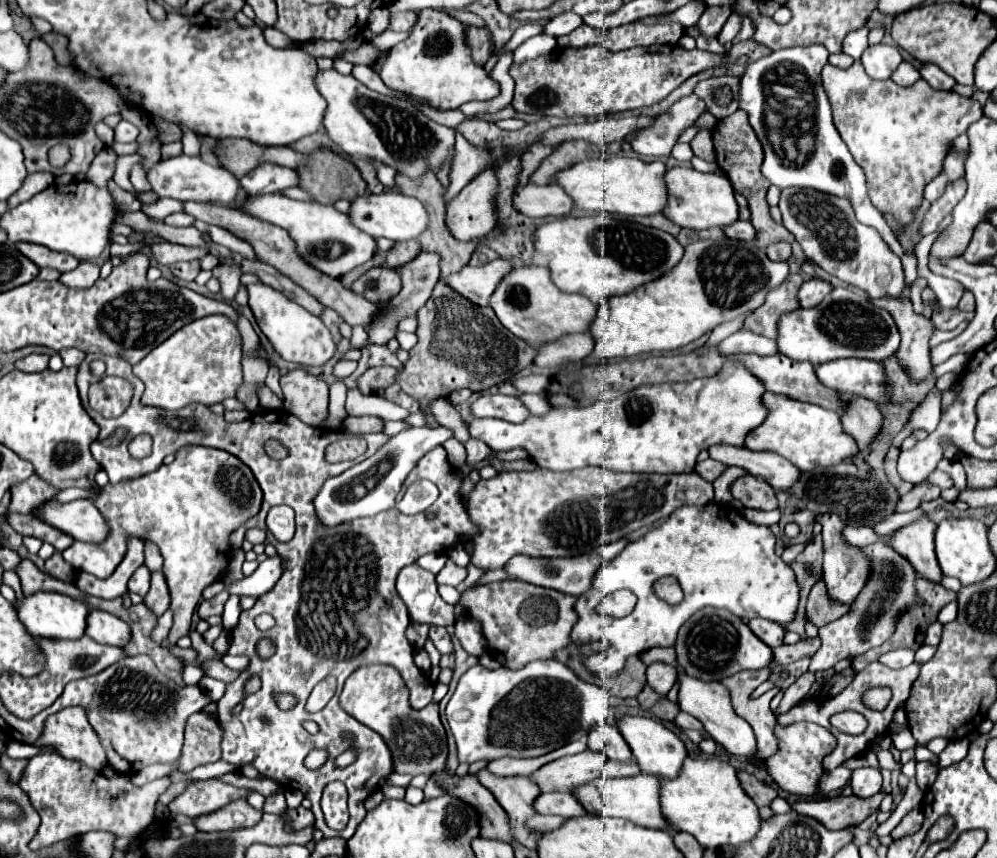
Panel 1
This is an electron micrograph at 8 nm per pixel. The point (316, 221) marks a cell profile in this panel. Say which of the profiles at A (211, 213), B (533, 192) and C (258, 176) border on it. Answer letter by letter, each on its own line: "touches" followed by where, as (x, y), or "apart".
A: touches (292, 240)
B: apart
C: touches (265, 194)

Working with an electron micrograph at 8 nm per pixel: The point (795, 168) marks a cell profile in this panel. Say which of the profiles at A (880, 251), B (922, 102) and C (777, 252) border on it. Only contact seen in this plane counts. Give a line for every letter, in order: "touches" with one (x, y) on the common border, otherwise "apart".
A: touches (858, 220)
B: touches (843, 140)
C: apart

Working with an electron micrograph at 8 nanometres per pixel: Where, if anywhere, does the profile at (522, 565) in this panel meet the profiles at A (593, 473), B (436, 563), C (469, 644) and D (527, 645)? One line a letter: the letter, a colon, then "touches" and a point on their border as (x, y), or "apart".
A: touches (561, 557)
B: apart
C: apart
D: touches (546, 587)

